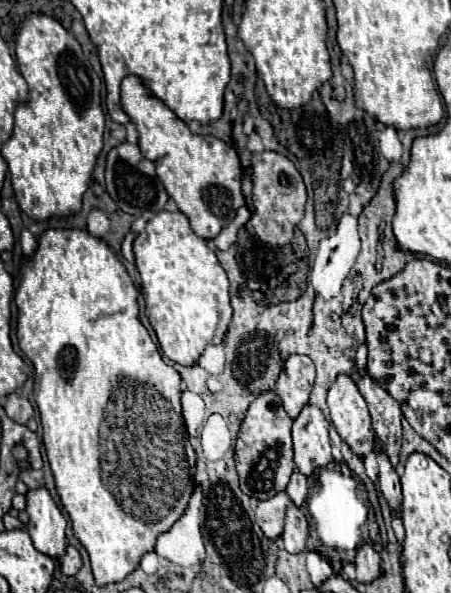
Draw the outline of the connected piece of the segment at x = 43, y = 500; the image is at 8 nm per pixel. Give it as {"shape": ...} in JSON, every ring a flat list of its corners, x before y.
{"shape":[[48,489,28,491,26,497,28,497,26,511,30,515,28,533,32,537,34,547,40,553,60,561,68,547,66,535,64,535,64,529,66,529,64,515,60,513,54,499,50,497]]}

